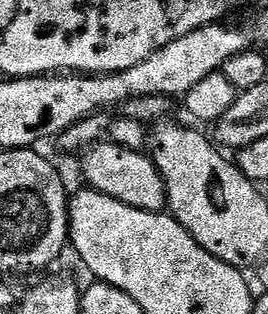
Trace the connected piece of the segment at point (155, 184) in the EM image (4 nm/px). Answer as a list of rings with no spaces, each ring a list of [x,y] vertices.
[[[99,143],[81,158],[85,184],[112,199],[120,199],[128,207],[136,207],[146,215],[158,215],[167,208],[166,184],[154,161],[145,152],[137,153],[118,145]]]

